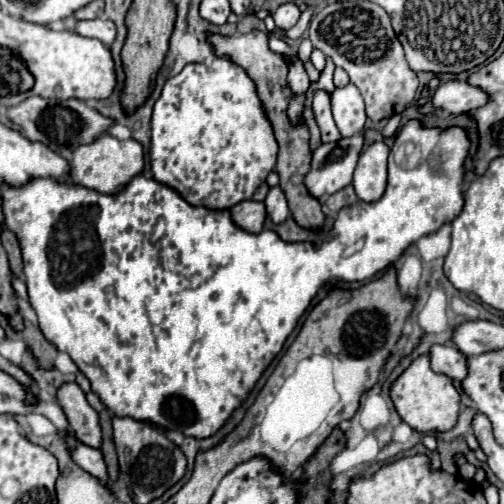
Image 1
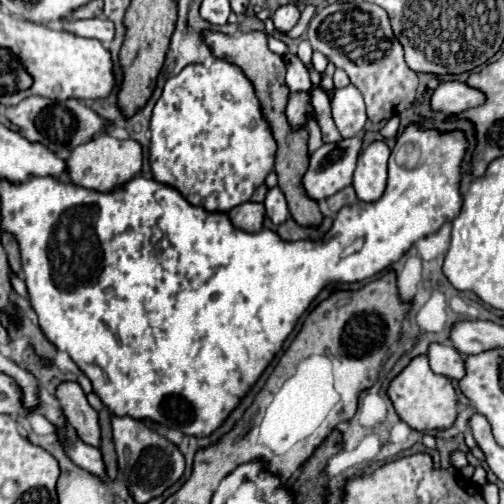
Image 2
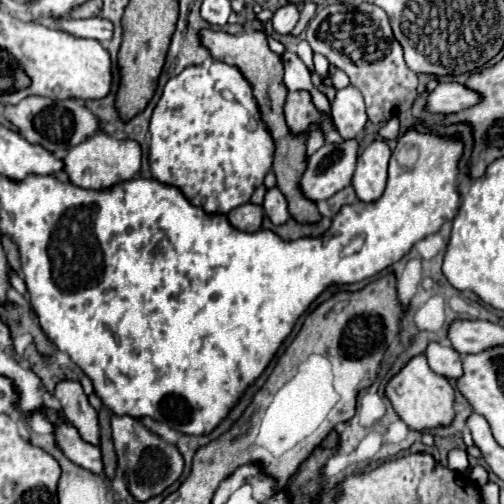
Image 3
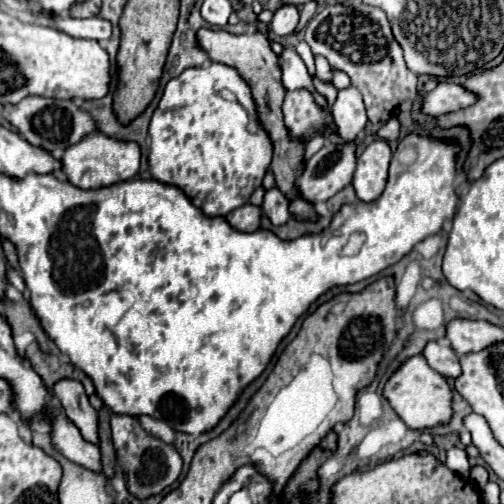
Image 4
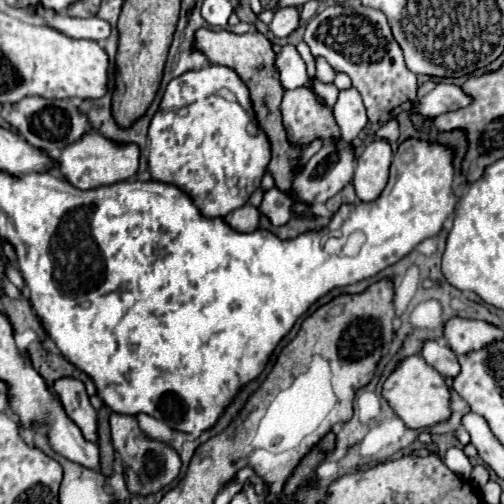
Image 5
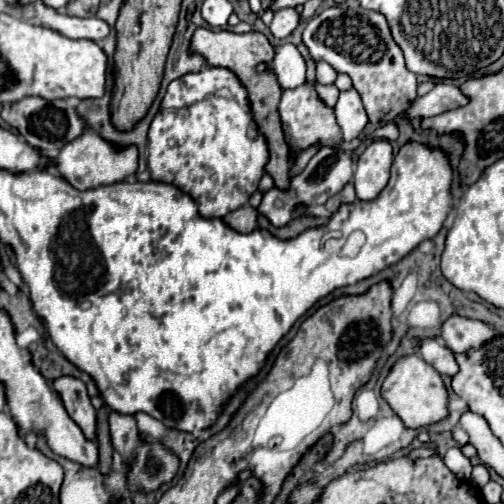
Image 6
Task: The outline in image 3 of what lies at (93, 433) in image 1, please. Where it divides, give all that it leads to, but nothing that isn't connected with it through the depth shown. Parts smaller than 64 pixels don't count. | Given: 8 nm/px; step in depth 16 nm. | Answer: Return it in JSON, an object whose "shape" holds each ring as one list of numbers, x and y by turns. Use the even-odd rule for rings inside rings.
{"shape":[[60,382,54,396,58,398,66,420,78,430,80,438,92,446,100,444,98,412,88,404,88,398,78,382]]}

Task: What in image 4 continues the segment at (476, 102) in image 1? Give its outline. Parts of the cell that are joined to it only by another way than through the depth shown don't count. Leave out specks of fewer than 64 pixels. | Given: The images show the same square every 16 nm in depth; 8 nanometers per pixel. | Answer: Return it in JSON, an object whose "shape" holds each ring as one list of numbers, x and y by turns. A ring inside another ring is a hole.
{"shape":[[440,82,430,94,426,94,422,110,426,114,448,114,468,108,474,102,476,96,472,96,472,92,468,92,464,86,454,82]]}

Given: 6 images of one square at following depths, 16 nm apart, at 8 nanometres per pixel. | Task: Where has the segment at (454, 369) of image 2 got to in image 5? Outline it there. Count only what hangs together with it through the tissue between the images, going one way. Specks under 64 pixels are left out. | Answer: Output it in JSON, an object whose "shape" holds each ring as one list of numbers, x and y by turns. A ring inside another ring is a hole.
{"shape":[[428,340,420,354,442,376,456,378,460,374,458,356,456,356,456,352,452,352,452,348,446,342,442,342,442,340]]}

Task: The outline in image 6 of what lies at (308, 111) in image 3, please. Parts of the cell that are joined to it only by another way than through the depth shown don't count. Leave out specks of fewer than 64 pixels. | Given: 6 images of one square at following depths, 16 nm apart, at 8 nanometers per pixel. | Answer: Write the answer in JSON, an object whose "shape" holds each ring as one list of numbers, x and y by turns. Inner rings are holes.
{"shape":[[298,44,298,50,302,52,302,56,308,60,308,84,294,88,294,90,284,90,282,100,280,100,280,116,282,116,282,126,286,132,286,142,294,148,294,150,306,150,310,144,314,144,316,140,322,144,330,144,336,146,342,142,340,138,340,128,334,120,332,108,328,108,316,94,314,90,314,60,312,56,308,56,308,48,304,48,304,44]]}

